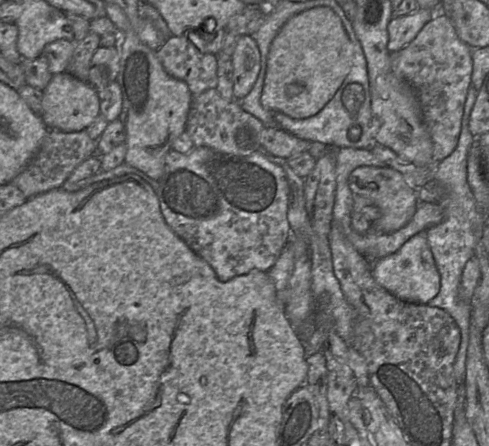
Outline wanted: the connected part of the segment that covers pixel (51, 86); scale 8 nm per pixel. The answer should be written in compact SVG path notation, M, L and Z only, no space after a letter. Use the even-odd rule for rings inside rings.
M53 74L49 84L43 90L41 119L48 129L63 132L85 130L100 115L100 99L97 91L71 74Z

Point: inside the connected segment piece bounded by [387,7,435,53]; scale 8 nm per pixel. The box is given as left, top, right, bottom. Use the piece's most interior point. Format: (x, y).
(402, 30)

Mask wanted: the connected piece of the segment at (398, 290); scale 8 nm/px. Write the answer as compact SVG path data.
M427 231L419 232L397 252L376 260L372 265L372 276L381 287L407 302L427 304L436 297L440 290L440 275L428 246Z

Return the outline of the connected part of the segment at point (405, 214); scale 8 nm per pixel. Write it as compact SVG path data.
M361 166L353 170L348 180L353 195L366 197L380 209L381 216L371 223L379 233L393 233L403 228L414 216L418 200L417 190L405 181L397 170L386 167Z

